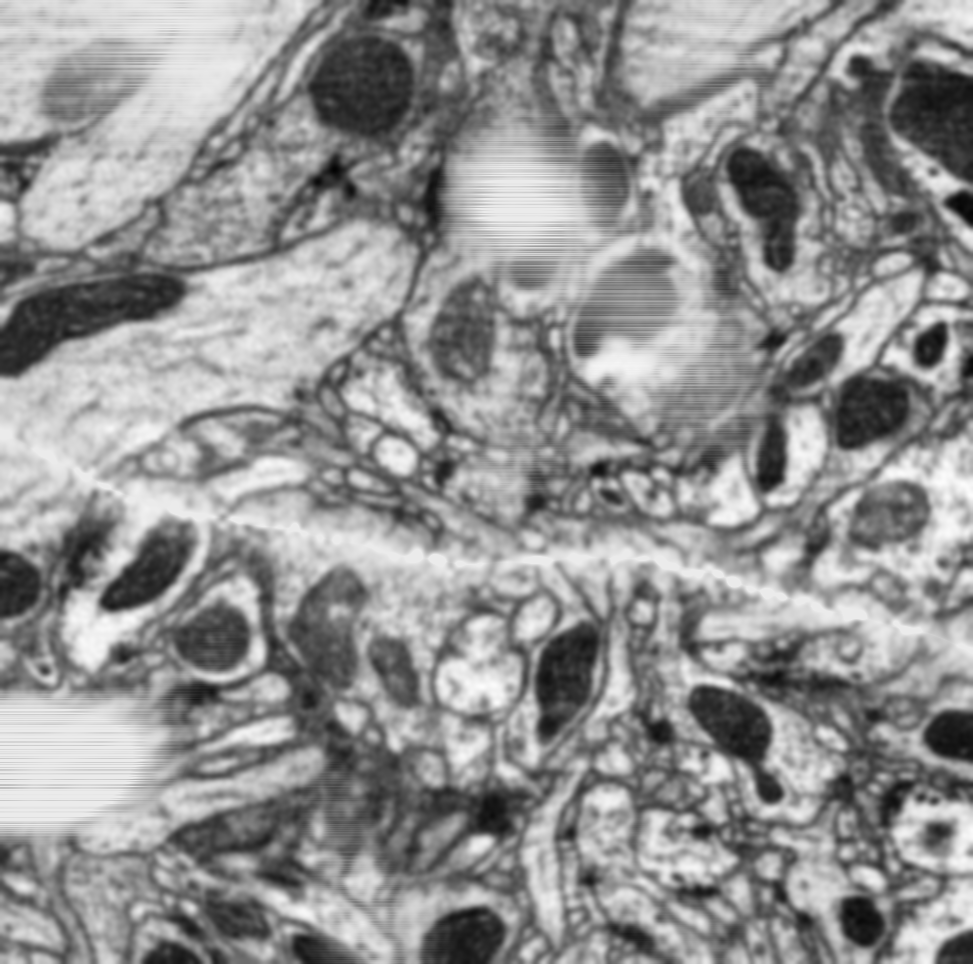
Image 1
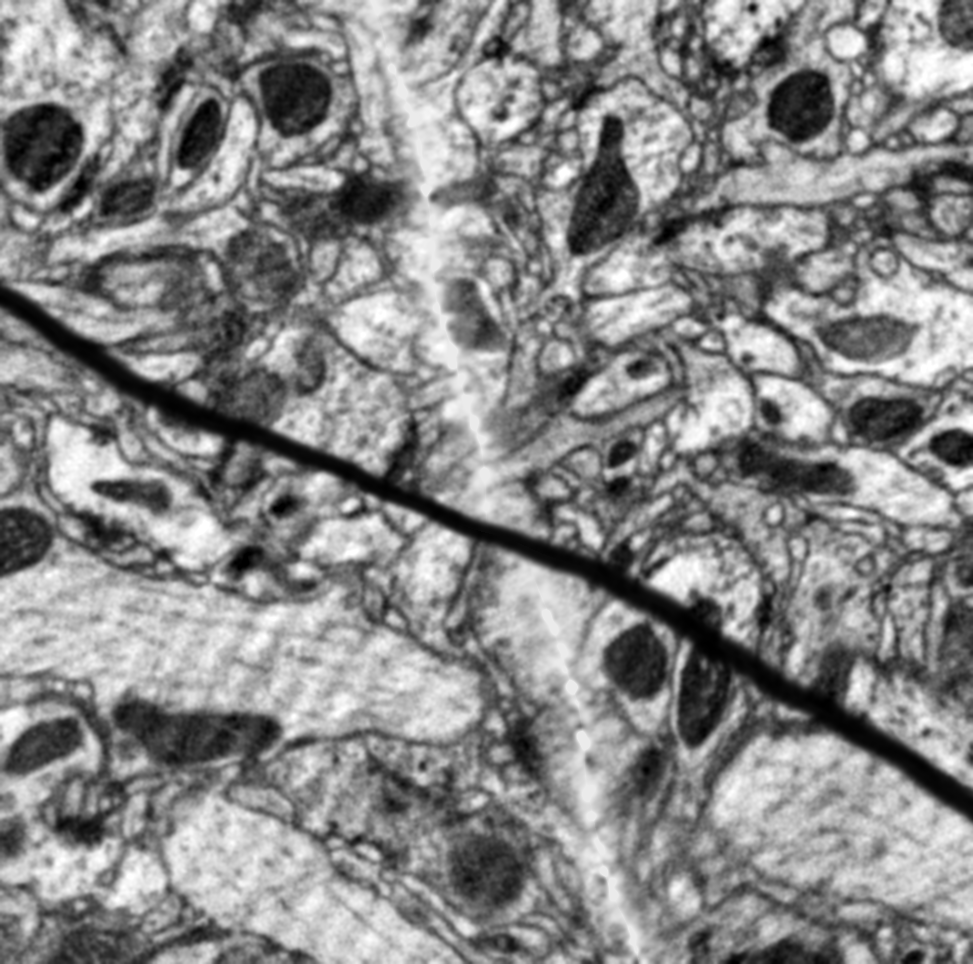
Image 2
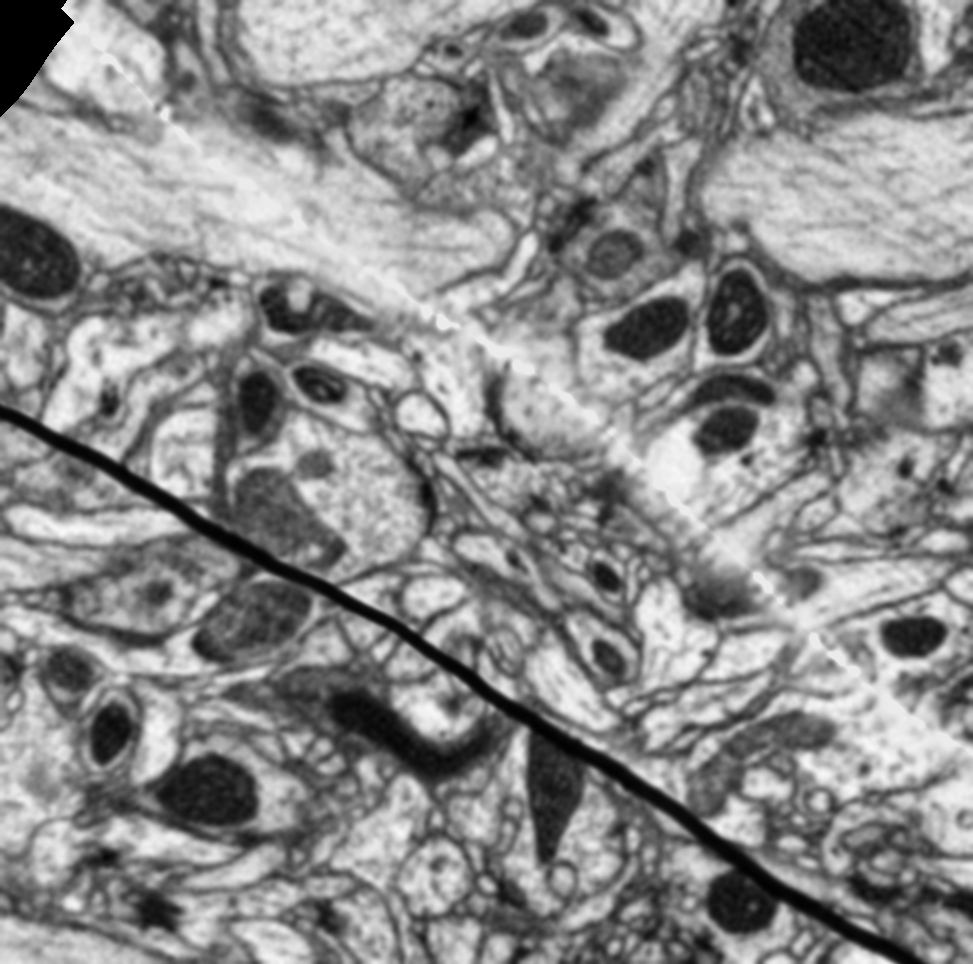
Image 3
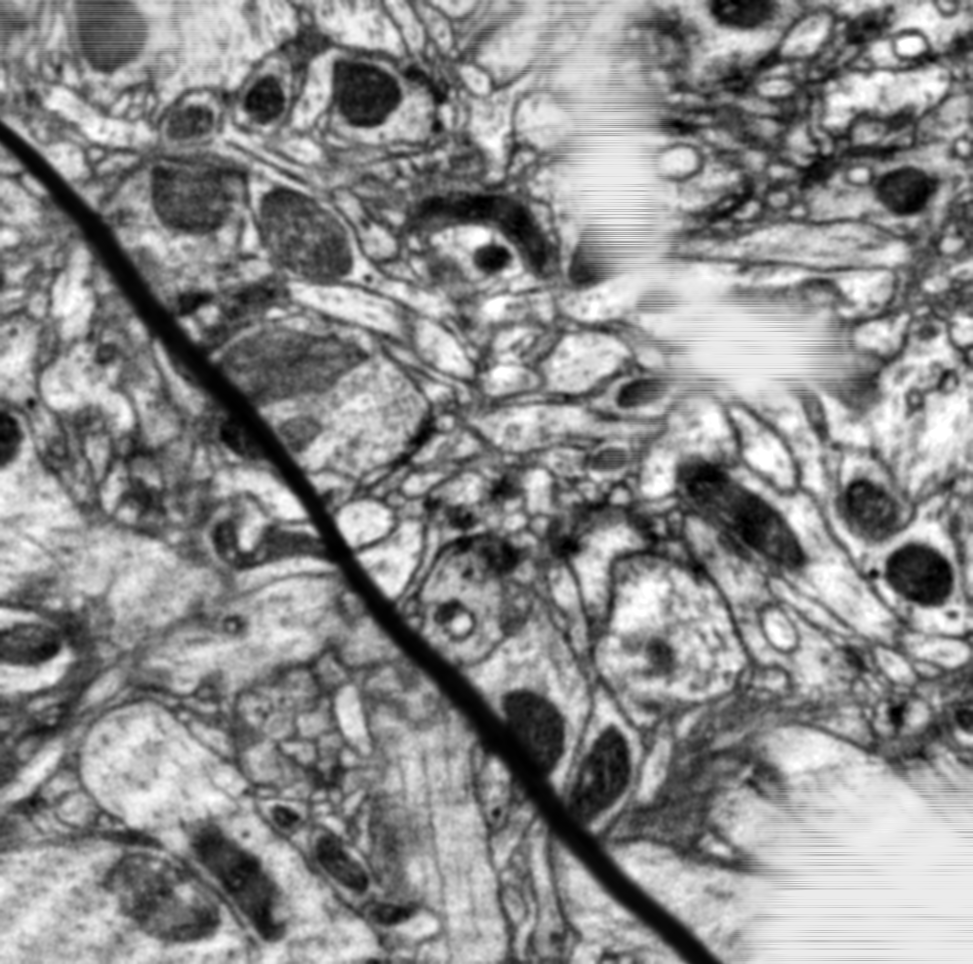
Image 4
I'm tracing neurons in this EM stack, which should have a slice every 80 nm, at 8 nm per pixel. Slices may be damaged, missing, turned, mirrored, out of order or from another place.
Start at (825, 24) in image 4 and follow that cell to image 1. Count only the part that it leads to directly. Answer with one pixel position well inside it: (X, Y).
(870, 877)

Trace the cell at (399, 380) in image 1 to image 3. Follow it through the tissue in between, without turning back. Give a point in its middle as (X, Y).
(452, 378)

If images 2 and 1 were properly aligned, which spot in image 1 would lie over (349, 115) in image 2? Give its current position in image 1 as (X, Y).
(517, 890)

